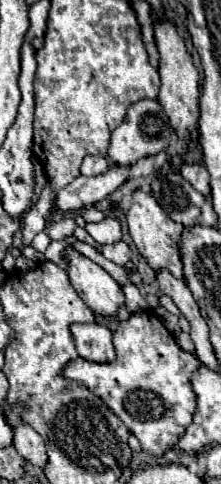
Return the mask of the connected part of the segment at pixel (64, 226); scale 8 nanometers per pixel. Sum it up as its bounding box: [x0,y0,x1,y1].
[48,214,76,240]

